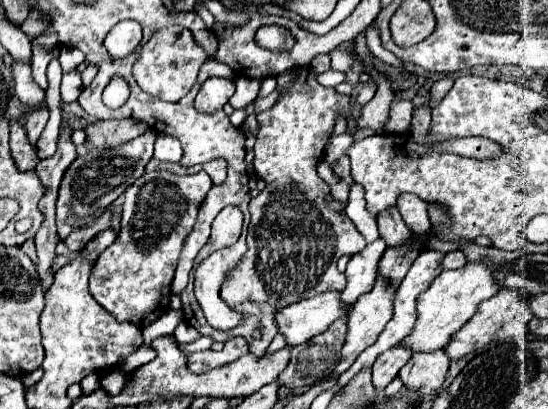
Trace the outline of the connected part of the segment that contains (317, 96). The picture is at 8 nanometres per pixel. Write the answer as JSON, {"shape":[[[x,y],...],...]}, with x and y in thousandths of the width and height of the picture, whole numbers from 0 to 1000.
{"shape":[[[546,161],[535,176],[538,191],[531,210],[513,225],[509,244],[491,269],[469,279],[473,328],[462,362],[462,406],[469,430],[484,440],[484,460],[454,494],[458,548],[469,548],[469,562],[451,572],[454,611],[403,709],[407,733],[454,778],[425,807],[392,807],[374,782],[354,719],[358,655],[378,626],[423,601],[436,582],[443,523],[432,504],[411,504],[389,538],[385,582],[359,621],[341,704],[327,719],[338,787],[396,836],[411,836],[422,822],[443,822],[454,836],[454,861],[469,870],[487,856],[505,817],[502,768],[520,748],[586,719],[589,709],[626,709],[630,670],[615,660],[615,636],[626,621],[648,621],[670,601],[670,587],[648,548],[633,528],[615,523],[597,504],[604,460],[578,425],[578,396],[589,386],[589,362],[608,328],[611,293],[615,284],[641,284],[644,240],[615,230],[611,215],[586,210],[578,200],[582,181],[568,161]]]}

